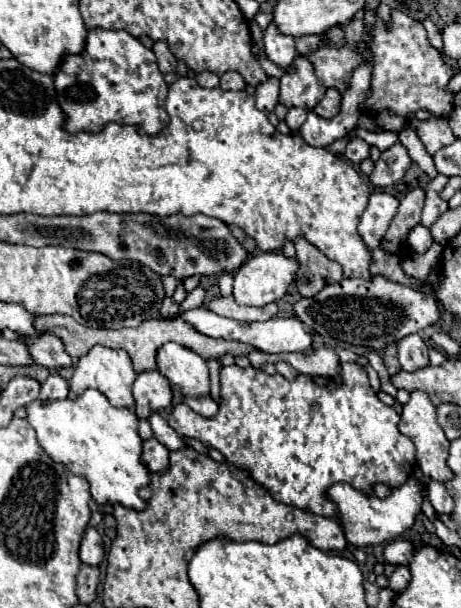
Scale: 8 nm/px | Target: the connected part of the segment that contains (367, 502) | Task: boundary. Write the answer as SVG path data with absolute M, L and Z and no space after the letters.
M411 476L403 486L395 488L387 498L379 500L377 496L363 496L361 492L355 492L349 484L335 484L327 490L327 496L339 506L341 512L341 526L345 530L347 540L353 546L369 546L369 544L381 544L389 542L395 536L401 536L405 530L409 530L415 522L415 518L421 512L421 504L425 498L425 484Z

